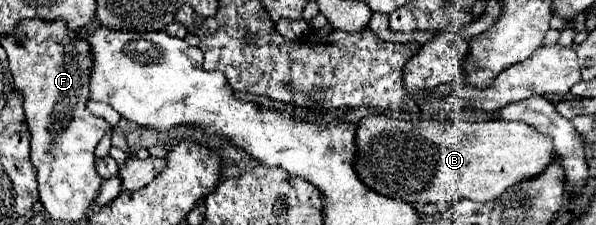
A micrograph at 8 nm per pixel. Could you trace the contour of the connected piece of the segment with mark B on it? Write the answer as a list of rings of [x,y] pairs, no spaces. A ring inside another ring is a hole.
[[[370,114],[358,122],[356,130],[356,172],[360,180],[388,198],[400,198],[404,202],[432,202],[432,204],[452,204],[460,198],[474,202],[498,200],[508,188],[536,178],[546,166],[556,158],[552,140],[534,126],[524,122],[504,122],[504,120],[484,120],[484,122],[464,122],[464,120],[396,120],[386,114]]]

